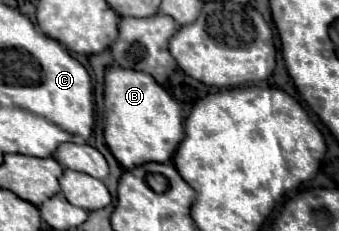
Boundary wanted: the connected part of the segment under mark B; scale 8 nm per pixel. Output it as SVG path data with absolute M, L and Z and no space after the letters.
M109 67L105 73L104 105L105 143L123 169L133 169L151 161L171 161L175 147L184 137L181 104L155 83L151 75Z

